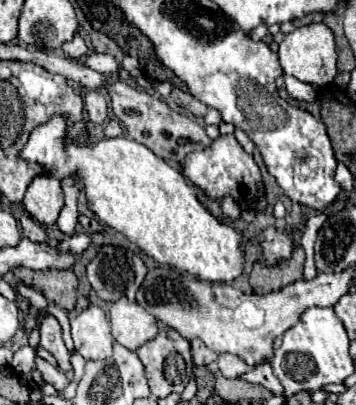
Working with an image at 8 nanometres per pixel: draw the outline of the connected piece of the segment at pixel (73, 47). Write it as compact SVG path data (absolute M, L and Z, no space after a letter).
M78 33L74 35L74 39L72 39L72 41L64 43L64 45L62 45L62 49L64 49L64 53L66 53L68 57L74 57L74 59L84 57L84 55L88 53L88 47L86 47L86 43L82 41L82 37L80 37Z

